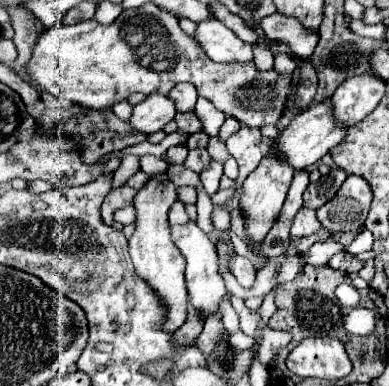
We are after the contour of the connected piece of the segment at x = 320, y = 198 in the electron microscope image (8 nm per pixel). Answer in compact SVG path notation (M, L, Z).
M331 168L331 172L327 176L321 176L315 184L309 184L305 194L303 194L303 206L317 210L321 208L325 202L329 202L337 190L341 188L341 184L345 182L347 172L343 172L341 168Z

